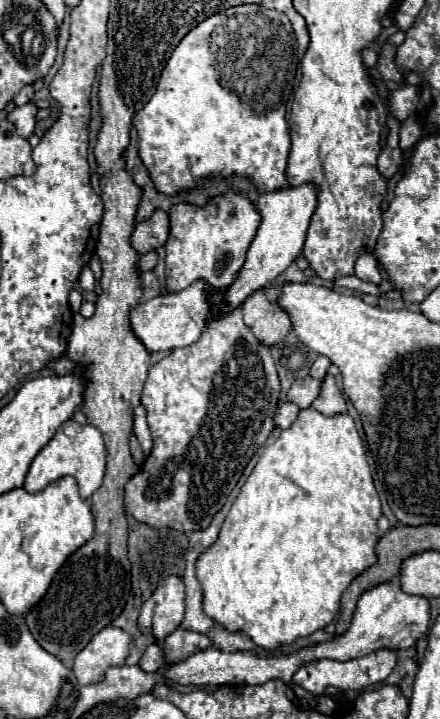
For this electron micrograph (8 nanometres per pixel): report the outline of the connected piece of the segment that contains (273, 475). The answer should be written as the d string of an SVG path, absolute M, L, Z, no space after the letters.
M312 407L302 409L290 429L282 431L274 443L260 447L255 455L258 457L258 462L246 479L240 495L236 497L228 517L224 519L224 525L222 525L222 531L220 531L216 543L204 555L198 557L196 575L204 589L202 609L208 617L212 617L216 623L226 627L228 631L246 633L262 649L276 649L280 645L292 643L296 637L306 637L306 635L314 633L316 629L324 629L338 613L340 595L344 593L344 589L352 583L352 579L356 579L360 573L364 573L368 567L372 567L376 563L376 555L374 555L374 545L378 541L376 521L382 515L382 507L380 507L380 497L374 487L372 473L370 473L368 461L366 461L366 449L364 449L362 437L354 425L354 419L348 413L338 413L338 415L326 417Z

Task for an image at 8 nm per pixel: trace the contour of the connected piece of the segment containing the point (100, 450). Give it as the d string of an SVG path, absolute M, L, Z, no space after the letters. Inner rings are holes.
M70 419L58 429L58 433L50 439L50 443L46 447L42 447L42 451L34 457L30 471L26 475L26 481L24 481L24 489L28 493L38 493L48 483L60 479L64 475L70 475L78 481L80 497L88 499L102 485L104 469L106 469L106 449L104 449L102 433L90 423L80 425L74 419Z

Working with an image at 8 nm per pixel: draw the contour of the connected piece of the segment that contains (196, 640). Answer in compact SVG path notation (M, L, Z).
M176 629L174 633L170 633L164 639L164 657L166 657L166 663L182 661L184 657L188 657L188 653L206 649L210 645L212 645L210 637L206 637L202 633L192 633L192 631Z

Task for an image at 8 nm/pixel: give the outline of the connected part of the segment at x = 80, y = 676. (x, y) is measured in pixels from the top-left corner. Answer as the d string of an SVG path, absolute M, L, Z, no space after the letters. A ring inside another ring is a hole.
M108 627L96 633L96 637L92 637L92 641L76 655L72 667L80 685L100 683L104 681L104 673L110 667L124 665L128 657L128 645L130 635L122 629Z

